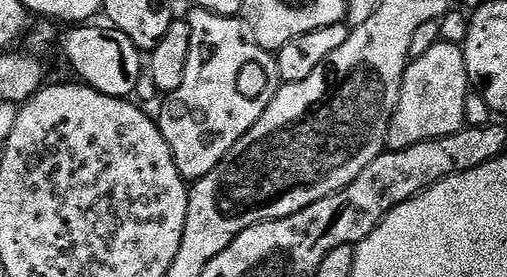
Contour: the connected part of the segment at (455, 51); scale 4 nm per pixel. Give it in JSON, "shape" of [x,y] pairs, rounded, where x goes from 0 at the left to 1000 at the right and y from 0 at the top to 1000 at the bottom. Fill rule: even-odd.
{"shape":[[[868,144],[858,166],[844,173],[836,202],[815,213],[801,242],[785,372],[765,448],[761,542],[813,534],[813,520],[892,491],[913,466],[919,455],[915,375],[929,325],[911,166]]]}

